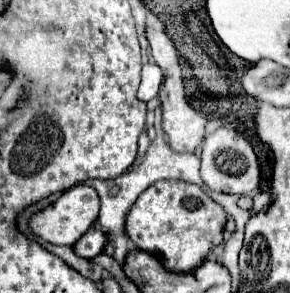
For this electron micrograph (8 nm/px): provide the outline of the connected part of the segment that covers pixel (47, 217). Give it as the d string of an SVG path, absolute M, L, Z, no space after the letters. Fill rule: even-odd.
M80 184L80 186L66 190L56 202L46 206L44 210L32 214L32 218L28 220L28 226L36 236L40 236L42 240L46 240L50 244L74 246L74 242L96 222L98 210L100 210L100 198L98 198L96 190L92 186Z

